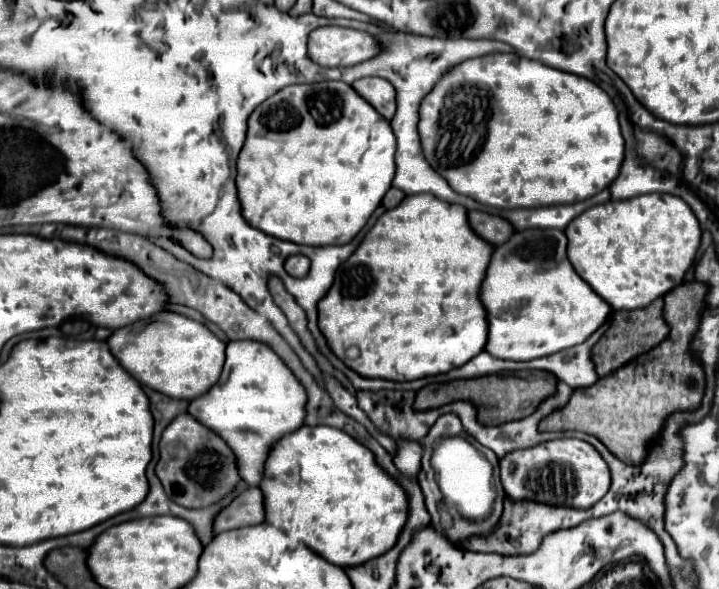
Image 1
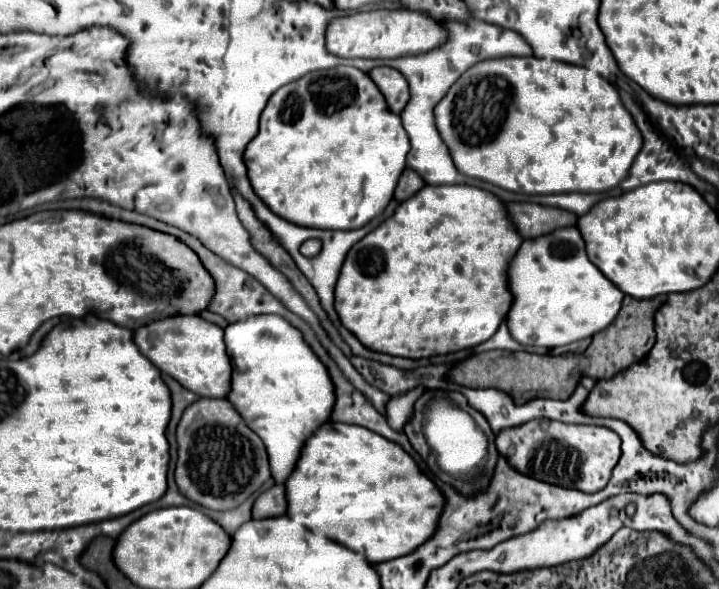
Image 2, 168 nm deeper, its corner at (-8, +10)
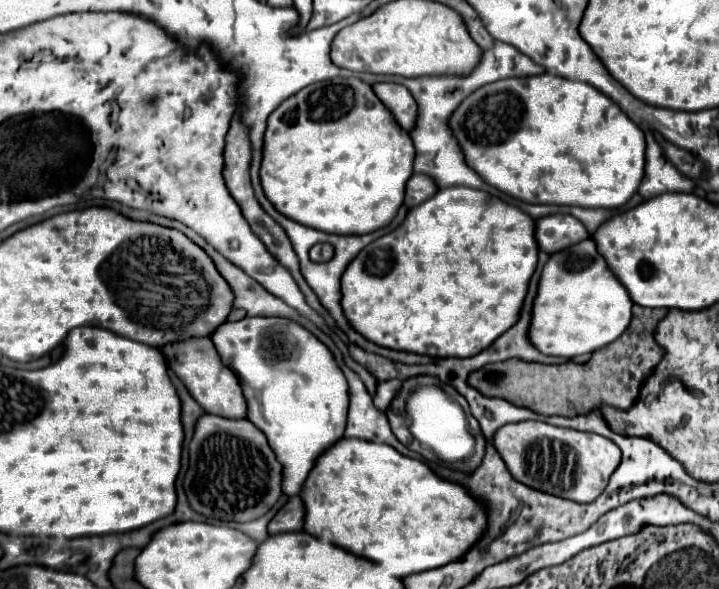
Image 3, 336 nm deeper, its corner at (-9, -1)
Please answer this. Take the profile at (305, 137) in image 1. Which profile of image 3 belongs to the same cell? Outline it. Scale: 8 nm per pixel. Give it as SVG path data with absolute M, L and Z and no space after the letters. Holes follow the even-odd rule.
M334 78L328 82L318 82L302 88L298 94L290 96L286 102L282 102L268 118L268 128L264 134L264 160L260 168L260 180L266 196L272 200L272 204L282 212L284 216L290 216L292 220L298 220L310 228L318 228L322 232L330 234L368 234L378 228L384 228L392 222L398 208L404 202L404 188L408 178L412 176L412 162L414 162L414 144L410 134L396 122L392 112L380 102L380 98L374 94L372 86L362 82L360 78Z

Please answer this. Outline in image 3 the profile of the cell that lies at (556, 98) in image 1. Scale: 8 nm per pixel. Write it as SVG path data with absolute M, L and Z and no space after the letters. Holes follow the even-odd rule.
M540 74L486 84L468 96L450 122L466 162L484 182L530 204L564 204L580 208L620 208L636 194L646 164L644 132L594 86L578 80Z

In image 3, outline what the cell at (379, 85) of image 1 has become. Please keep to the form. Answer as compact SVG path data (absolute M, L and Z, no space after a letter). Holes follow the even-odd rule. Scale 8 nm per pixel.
M380 82L372 86L376 96L390 108L394 118L404 130L414 130L416 126L416 116L418 116L418 104L414 96L402 86L402 84L390 84L390 82Z

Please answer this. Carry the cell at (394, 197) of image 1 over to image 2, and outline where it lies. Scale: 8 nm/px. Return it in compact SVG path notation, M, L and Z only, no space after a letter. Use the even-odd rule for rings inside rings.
M405 169L397 187L395 187L395 199L397 201L405 201L409 199L413 193L417 193L425 183L417 177L417 173L413 173L411 169Z

